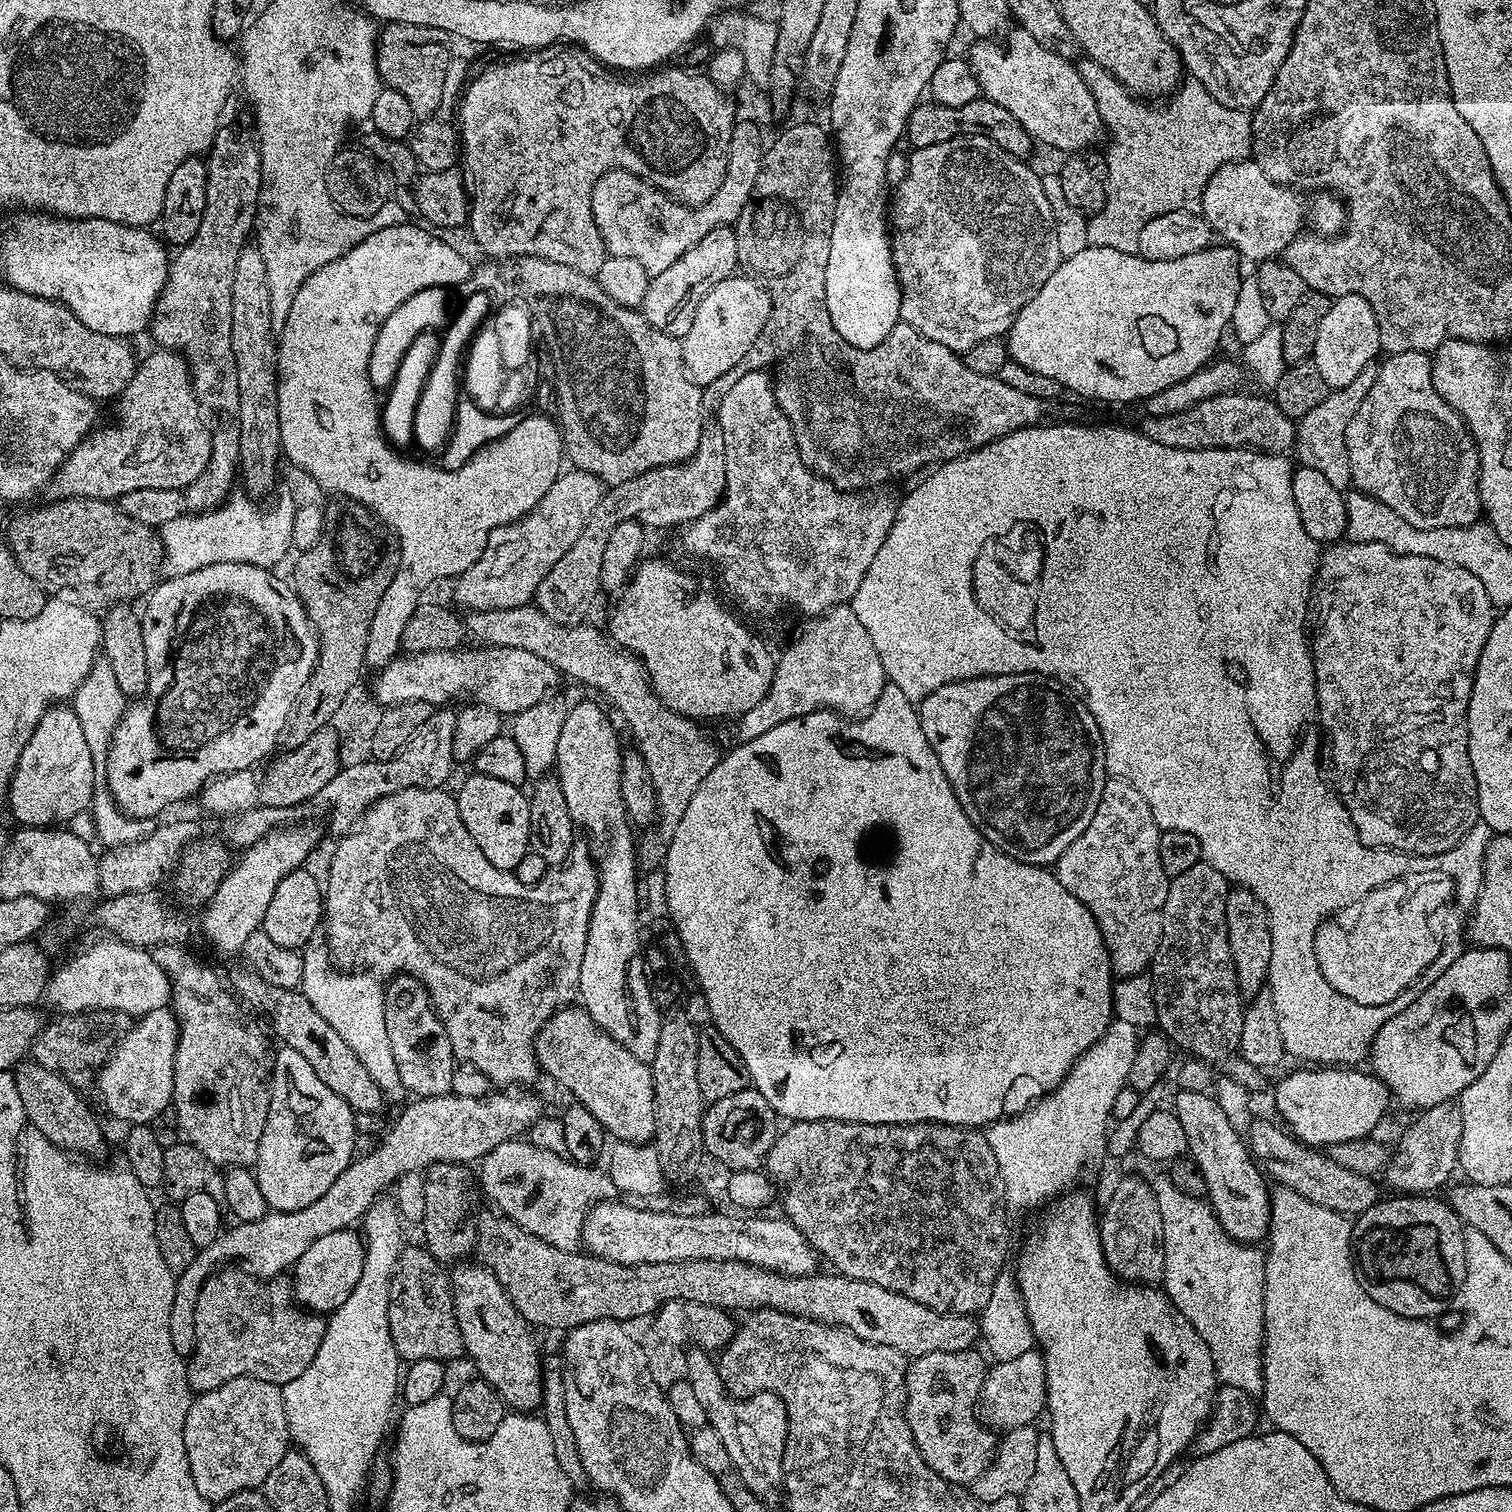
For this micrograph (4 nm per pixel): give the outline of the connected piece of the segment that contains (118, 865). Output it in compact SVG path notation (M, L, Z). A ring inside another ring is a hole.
M172 820L169 824L160 824L149 831L140 840L132 844L109 847L99 857L100 892L105 897L126 894L127 892L146 892L155 889L156 884L164 880L164 875L171 873L180 863L180 853L193 843L192 824L188 820Z

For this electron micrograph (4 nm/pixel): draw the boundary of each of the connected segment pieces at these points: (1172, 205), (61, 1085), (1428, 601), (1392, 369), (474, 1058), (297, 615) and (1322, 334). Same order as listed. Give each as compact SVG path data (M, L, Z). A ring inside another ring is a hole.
M1084 58L1079 61L1082 82L1094 94L1098 114L1102 118L1107 135L1112 135L1112 145L1108 148L1106 163L1106 195L1104 208L1088 220L1086 238L1093 248L1106 247L1123 252L1138 253L1138 234L1150 218L1158 218L1167 212L1182 212L1191 209L1204 192L1206 182L1224 164L1243 160L1252 151L1252 117L1243 108L1227 108L1214 99L1202 86L1202 82L1185 79L1174 95L1165 103L1165 108L1151 108L1151 103L1134 98L1104 68L1095 61Z
M33 1060L20 1061L12 1073L28 1123L51 1144L72 1152L78 1150L80 1152L77 1153L96 1158L92 1156L98 1155L103 1150L104 1134L95 1114L81 1097L83 1095L79 1089Z
M1337 542L1320 557L1316 582L1312 586L1312 600L1316 633L1311 633L1310 647L1316 679L1318 723L1326 741L1327 755L1328 752L1332 755L1335 791L1358 830L1358 838L1362 838L1362 842L1371 848L1390 848L1394 852L1408 852L1411 856L1437 856L1458 846L1458 842L1462 842L1464 835L1480 820L1480 808L1476 804L1476 779L1470 766L1468 749L1468 703L1478 658L1486 646L1494 619L1494 605L1486 594L1486 586L1482 586L1482 582L1478 582L1470 570L1462 570L1434 558L1398 554L1378 542Z
M1394 352L1387 357L1385 364L1378 367L1378 378L1374 378L1374 386L1370 386L1370 394L1366 394L1366 402L1358 406L1358 414L1350 418L1350 426L1346 426L1346 450L1350 454L1350 474L1352 488L1373 496L1378 502L1390 506L1398 518L1406 518L1410 526L1419 528L1468 528L1481 519L1480 507L1480 455L1476 449L1476 440L1470 434L1468 425L1438 394L1432 377L1432 356L1426 352Z
M443 787L439 788L407 788L406 790L400 790L394 794L390 794L386 798L381 800L375 800L368 811L360 817L359 824L355 829L347 834L339 837L340 845L332 852L332 861L328 864L328 886L323 889L323 927L328 927L328 936L326 935L326 943L331 959L335 961L341 969L344 970L360 970L364 969L380 978L391 978L397 974L407 974L410 976L416 976L420 980L423 980L426 990L430 994L432 999L432 1005L435 1006L436 1012L440 1016L440 1021L444 1023L444 1029L446 1034L450 1038L450 1046L452 1052L456 1055L457 1061L460 1064L469 1064L471 1068L476 1068L481 1072L485 1078L485 1081L494 1083L496 1086L532 1086L536 1080L536 1076L541 1075L540 1064L536 1061L536 1036L544 1028L544 1023L550 1019L554 1013L561 1012L562 1009L569 1007L577 999L580 990L580 975L582 974L582 954L586 954L586 938L588 937L588 927L590 926L590 914L594 910L594 902L598 895L598 886L600 885L600 874L598 871L598 865L595 860L592 859L592 854L587 843L576 842L572 848L572 852L569 855L567 863L561 864L555 870L549 871L547 876L543 876L537 884L523 884L518 882L515 878L510 878L509 873L498 870L494 866L490 866L490 862L486 862L486 858L482 854L482 850L478 850L478 842L474 842L474 838L470 838L470 830L466 830L466 826L462 822L462 814L458 814L458 806L456 805L455 795L450 791L445 790Z
M222 562L214 566L202 566L202 570L194 570L190 574L168 576L161 579L152 589L146 600L148 605L142 608L144 621L142 638L146 642L148 689L143 696L133 699L127 705L124 715L113 732L103 774L103 779L112 792L117 806L125 815L132 816L136 820L151 821L151 816L158 815L163 808L168 808L171 804L180 804L183 800L190 799L192 795L193 799L208 781L238 770L255 769L259 765L256 764L259 760L267 761L277 751L276 743L278 745L281 743L284 730L288 727L288 717L296 707L296 700L302 694L316 665L320 643L316 641L312 623L308 621L306 610L300 599L296 597L295 589L287 579L279 580L276 574L275 571L258 566Z
M1358 294L1335 297L1326 318L1322 318L1310 361L1318 374L1322 374L1329 389L1350 386L1350 382L1354 382L1354 378L1358 378L1358 374L1362 374L1362 370L1366 370L1366 366L1373 363L1381 352L1380 327L1374 318L1374 310L1370 310L1370 302L1358 298Z

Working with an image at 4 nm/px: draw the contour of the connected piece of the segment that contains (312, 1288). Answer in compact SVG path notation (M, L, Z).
M352 1228L334 1230L334 1234L325 1234L318 1238L302 1258L294 1265L290 1283L297 1305L317 1314L335 1312L346 1298L350 1298L350 1290L358 1286L358 1278L362 1278L364 1265L364 1242L359 1231Z

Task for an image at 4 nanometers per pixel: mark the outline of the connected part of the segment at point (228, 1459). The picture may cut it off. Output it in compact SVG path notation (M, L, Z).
M239 1376L230 1382L222 1382L222 1386L218 1386L214 1390L199 1393L199 1395L193 1399L190 1410L186 1414L186 1422L184 1423L184 1445L186 1446L186 1458L190 1462L190 1474L194 1474L194 1486L198 1486L198 1494L202 1494L202 1498L219 1502L239 1492L250 1492L259 1489L266 1482L270 1470L274 1470L274 1466L278 1466L278 1462L282 1462L284 1455L290 1451L290 1433L288 1430L286 1406L284 1405L284 1394L281 1385L271 1384L270 1382L259 1380L253 1376Z

